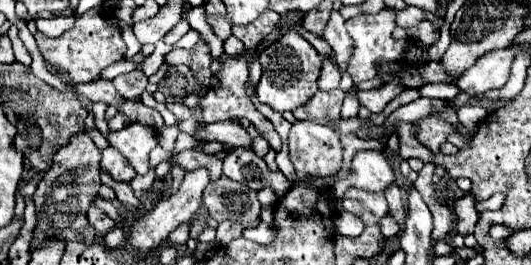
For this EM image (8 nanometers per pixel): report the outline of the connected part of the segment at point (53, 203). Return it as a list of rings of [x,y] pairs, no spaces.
[[[87,129],[71,135],[69,143],[59,147],[59,151],[53,155],[51,169],[45,171],[33,195],[39,225],[33,233],[31,249],[39,247],[49,237],[59,237],[59,239],[65,239],[67,243],[69,241],[81,241],[81,243],[95,241],[95,229],[87,223],[85,215],[87,215],[87,207],[97,197],[99,187],[101,187],[99,161],[101,161],[101,149],[93,143]]]

